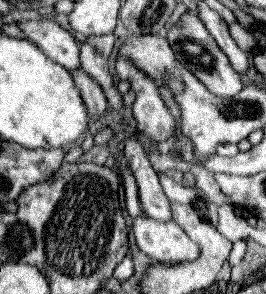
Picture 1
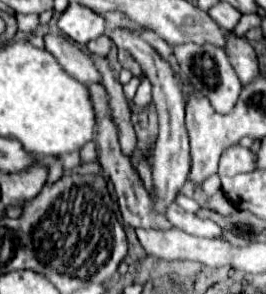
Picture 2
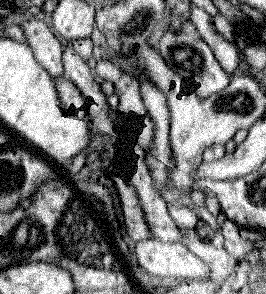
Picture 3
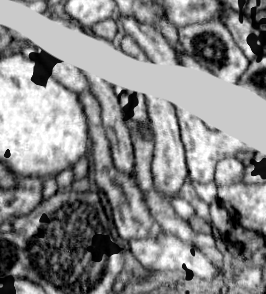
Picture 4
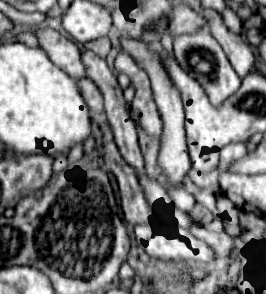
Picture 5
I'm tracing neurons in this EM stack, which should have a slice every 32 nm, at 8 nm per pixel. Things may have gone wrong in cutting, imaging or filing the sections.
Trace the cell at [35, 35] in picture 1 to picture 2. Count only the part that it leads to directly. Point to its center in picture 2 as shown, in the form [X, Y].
[69, 56]

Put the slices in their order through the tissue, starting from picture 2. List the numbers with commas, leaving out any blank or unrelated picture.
2, 4, 5, 3, 1

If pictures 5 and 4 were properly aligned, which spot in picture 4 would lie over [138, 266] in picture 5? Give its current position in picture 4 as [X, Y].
[133, 280]

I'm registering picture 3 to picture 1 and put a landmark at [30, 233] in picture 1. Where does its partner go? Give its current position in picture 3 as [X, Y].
[41, 228]

